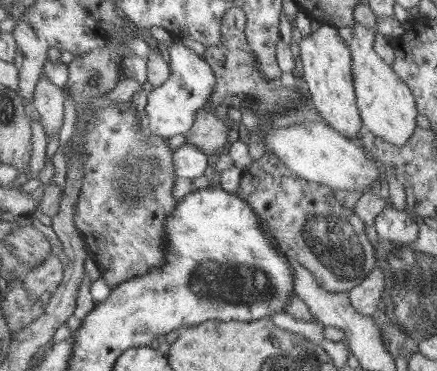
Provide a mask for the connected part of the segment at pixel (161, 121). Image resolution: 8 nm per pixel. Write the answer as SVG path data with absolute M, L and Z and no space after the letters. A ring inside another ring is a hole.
M176 39L172 43L170 55L172 78L166 85L150 94L145 113L150 132L163 139L173 138L179 134L186 136L194 128L197 113L207 107L207 102L211 102L211 95L218 84L216 73L206 56L199 56L195 50L189 48L189 45L186 46L184 39Z

